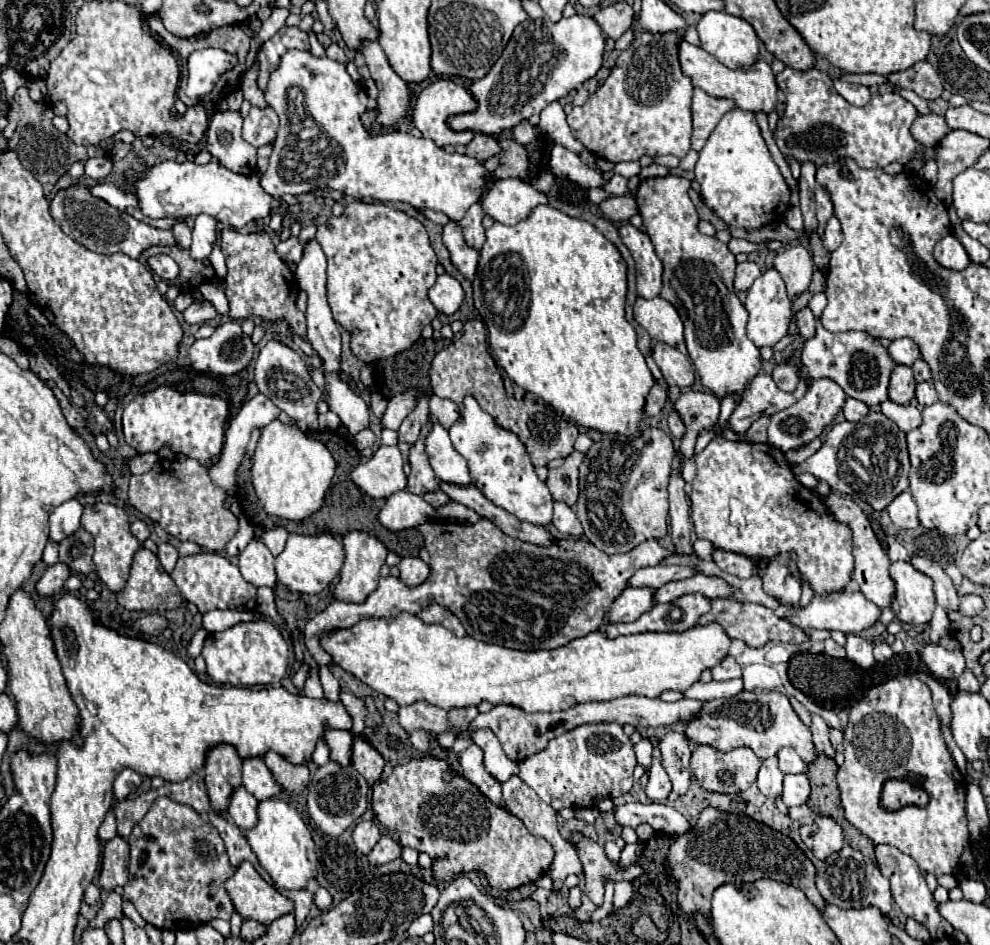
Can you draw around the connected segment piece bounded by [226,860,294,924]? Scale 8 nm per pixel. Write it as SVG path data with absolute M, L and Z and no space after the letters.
M246 860L238 866L236 874L226 880L226 890L242 918L258 920L262 924L270 924L294 910L294 902L262 880L262 876Z

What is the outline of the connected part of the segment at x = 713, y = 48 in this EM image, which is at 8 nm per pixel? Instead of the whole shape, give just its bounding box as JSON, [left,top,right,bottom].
[696,12,758,68]

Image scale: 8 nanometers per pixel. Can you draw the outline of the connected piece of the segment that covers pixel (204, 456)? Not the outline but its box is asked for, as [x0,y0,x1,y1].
[122,386,228,464]

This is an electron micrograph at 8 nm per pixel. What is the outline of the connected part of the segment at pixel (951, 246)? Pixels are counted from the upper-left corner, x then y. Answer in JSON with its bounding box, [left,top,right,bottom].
[934,234,970,270]

